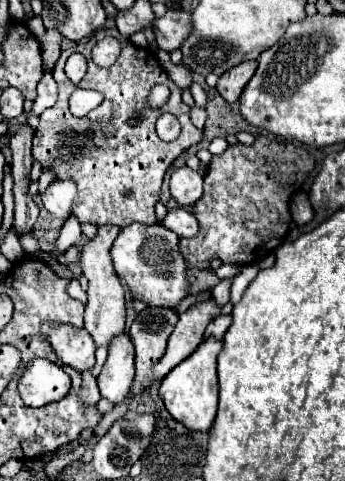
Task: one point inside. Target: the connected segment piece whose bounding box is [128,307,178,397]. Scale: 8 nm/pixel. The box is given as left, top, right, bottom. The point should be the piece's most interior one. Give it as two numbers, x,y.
149,332

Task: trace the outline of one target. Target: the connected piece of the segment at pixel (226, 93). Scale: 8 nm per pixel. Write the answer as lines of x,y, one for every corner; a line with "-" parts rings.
244,61
244,63
238,63
236,67
232,67
230,71
226,71
216,89
218,93
228,101
228,103
236,103
240,99
240,93
244,89
244,85
250,81
250,77
254,75
258,63
256,61

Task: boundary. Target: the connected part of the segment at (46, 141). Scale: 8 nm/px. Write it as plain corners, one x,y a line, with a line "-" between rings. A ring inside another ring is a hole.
116,27
102,29
94,37
90,37
88,43
62,51
56,63
58,101
54,107
46,109
40,115
40,125
34,133
32,155
44,169
54,171
56,179
62,181
70,179
78,185
76,217
80,223
94,223
98,227
108,223
128,227
138,221
144,225
154,225
156,223
154,205
160,201
164,173
174,163
174,159
178,159
186,149
190,149
204,137
204,131
192,125
190,107
182,103
180,97
182,89
176,87
172,79
164,73
156,53
134,47
128,39
118,37
122,43
122,53
112,67
102,69
92,61
90,57
92,47
102,39
102,35
110,35
110,33
118,33
-
74,51
82,53
88,61
88,71
78,87
96,89
104,95
104,101
84,117
74,117
68,111
68,97
76,85
66,77
64,61
-
154,83
170,85
170,99
158,111
146,107
146,95
-
160,113
176,115
182,125
180,137
172,143
162,141
154,131
154,123
160,117
-
136,115
140,117
140,121
136,125
130,125
128,121

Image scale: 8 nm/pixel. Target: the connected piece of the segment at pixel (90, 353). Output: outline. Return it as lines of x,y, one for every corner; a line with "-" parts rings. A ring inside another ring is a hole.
44,321
40,333
42,333
42,339
52,345
56,357
62,363
78,371
84,371
84,367
94,367
96,347
86,329
78,329
72,325
56,325
54,321

